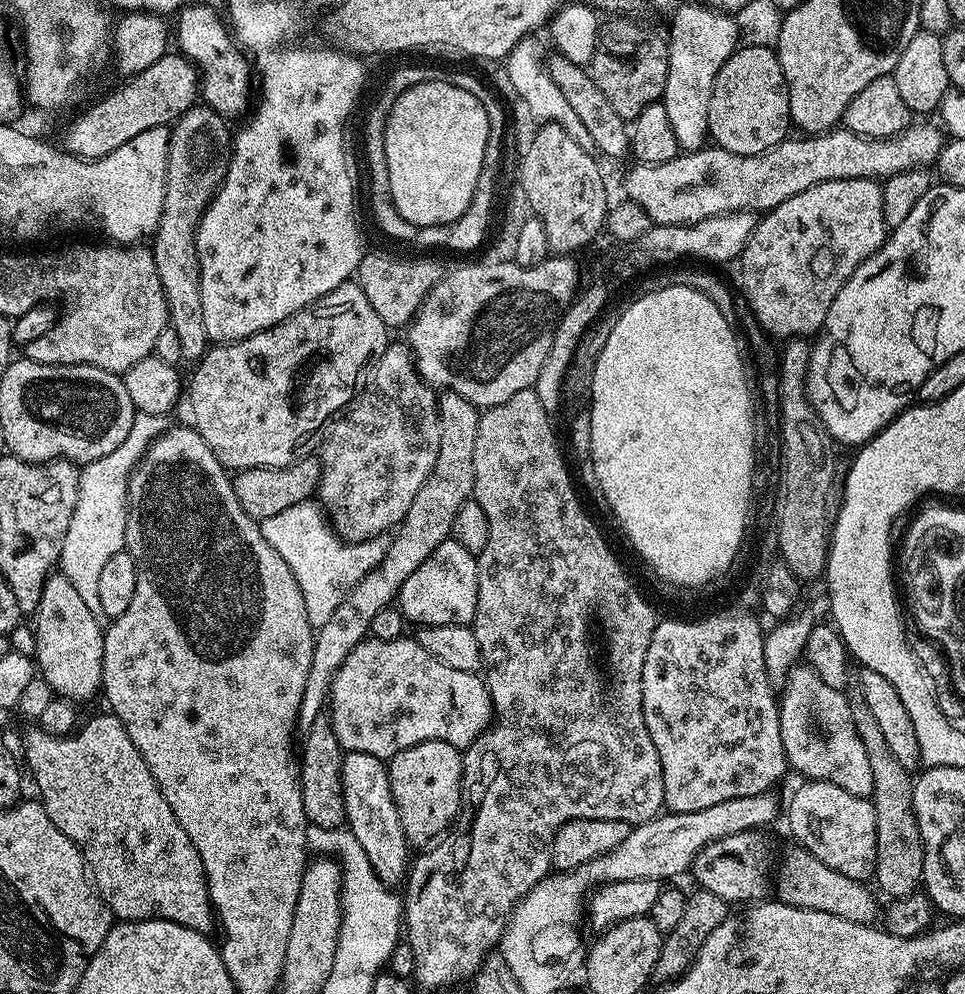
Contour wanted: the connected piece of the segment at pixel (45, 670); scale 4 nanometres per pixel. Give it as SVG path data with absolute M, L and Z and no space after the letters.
M63 574L48 577L42 586L42 598L34 613L34 639L36 654L34 663L39 675L52 687L57 697L73 702L88 700L102 688L102 650L105 629L101 621L86 606L86 602L74 590L70 578Z

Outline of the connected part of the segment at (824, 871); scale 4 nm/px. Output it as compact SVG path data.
M799 846L793 849L793 852L785 854L780 877L777 880L775 877L774 880L774 892L775 888L777 892L775 895L783 903L792 904L795 908L818 910L822 914L834 914L855 924L872 926L877 923L876 915L879 912L881 915L882 908L876 905L877 893L865 881L846 878L846 874L838 874L838 870L826 866Z

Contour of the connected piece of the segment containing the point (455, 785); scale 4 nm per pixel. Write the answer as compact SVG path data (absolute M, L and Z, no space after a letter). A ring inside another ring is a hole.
M431 740L422 742L418 746L410 746L398 754L394 754L394 758L387 761L387 765L390 790L394 794L400 825L409 845L424 844L420 846L428 846L439 841L453 827L456 817L460 815L464 790L464 758L461 749L450 746L450 742Z

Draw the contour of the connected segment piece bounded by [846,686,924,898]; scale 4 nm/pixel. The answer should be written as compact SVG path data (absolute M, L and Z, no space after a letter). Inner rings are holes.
M849 687L846 695L854 730L858 730L858 738L862 738L862 746L866 746L866 759L870 761L870 775L874 777L870 797L874 806L874 822L876 823L874 884L881 893L884 891L888 898L909 896L921 887L924 879L924 847L922 834L918 830L918 818L914 814L914 798L912 797L914 776L909 769L902 766L902 762L898 762L898 758L894 758L894 753L890 750L890 745L886 743L878 722L874 722L874 714L870 714L870 706L866 706L859 687Z

